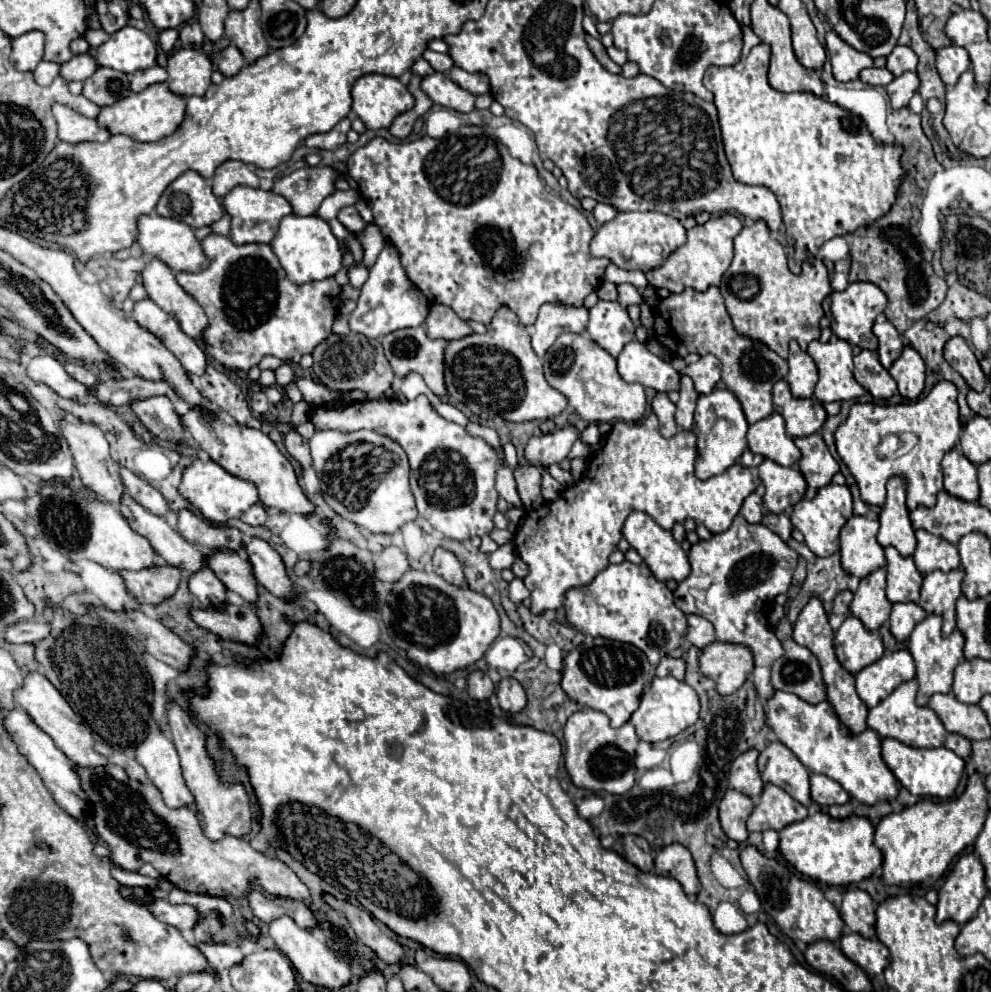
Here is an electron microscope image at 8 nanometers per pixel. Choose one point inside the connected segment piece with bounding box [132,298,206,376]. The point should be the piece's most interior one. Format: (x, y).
(146, 313)

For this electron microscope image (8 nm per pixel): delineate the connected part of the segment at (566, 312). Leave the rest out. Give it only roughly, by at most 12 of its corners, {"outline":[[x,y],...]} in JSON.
{"outline":[[544,304],[532,330],[542,358],[564,332],[584,332],[588,310]]}

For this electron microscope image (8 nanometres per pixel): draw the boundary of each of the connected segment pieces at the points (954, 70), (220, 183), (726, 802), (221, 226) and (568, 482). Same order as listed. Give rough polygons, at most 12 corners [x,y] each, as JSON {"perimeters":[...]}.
{"perimeters":[[[958,46],[936,52],[944,84],[956,84],[970,68],[968,52]],[[238,160],[220,164],[212,178],[218,198],[234,186],[258,188],[260,180]],[[732,788],[720,804],[720,822],[728,838],[748,838],[746,820],[754,804]],[[224,214],[210,224],[212,234],[228,236],[230,216]],[[559,464],[548,468],[549,473],[564,487],[575,483],[569,471]]]}

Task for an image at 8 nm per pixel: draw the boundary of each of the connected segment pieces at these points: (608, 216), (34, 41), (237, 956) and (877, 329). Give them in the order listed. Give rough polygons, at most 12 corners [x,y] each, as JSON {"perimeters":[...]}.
{"perimeters":[[[596,204],[592,214],[598,224],[612,220],[618,214],[608,204]],[[42,32],[12,40],[10,62],[32,72],[44,52]],[[194,944],[214,970],[242,960],[236,944]],[[882,316],[874,324],[884,368],[902,354],[898,330]]]}

